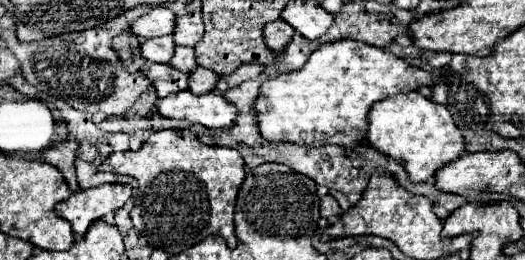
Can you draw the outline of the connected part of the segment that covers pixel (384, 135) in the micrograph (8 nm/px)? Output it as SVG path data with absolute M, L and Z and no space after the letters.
M419 91L377 101L369 111L367 141L377 151L397 159L415 183L431 181L439 167L459 159L465 153L465 139L449 115L449 109L441 103L433 103Z

